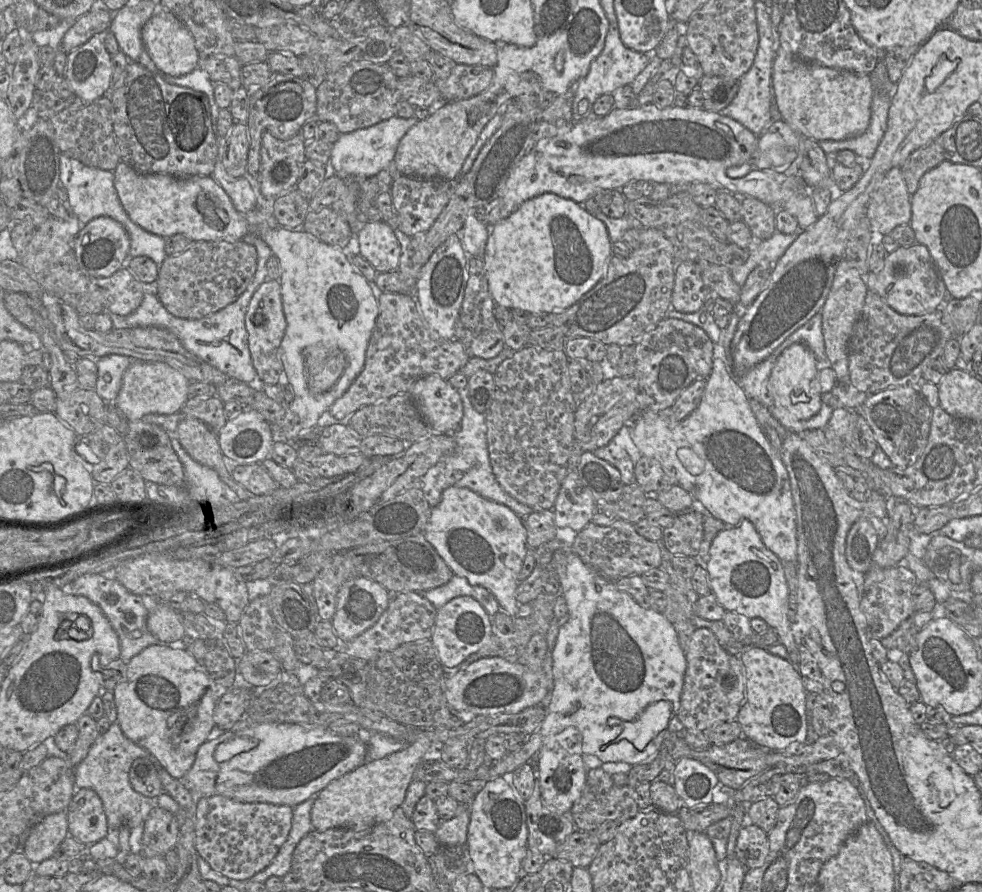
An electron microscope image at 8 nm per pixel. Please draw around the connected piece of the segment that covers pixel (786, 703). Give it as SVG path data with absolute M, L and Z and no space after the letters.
M754 646L740 659L745 668L744 698L736 720L742 735L771 751L784 751L806 741L806 690L798 669L791 660L773 655L763 647Z

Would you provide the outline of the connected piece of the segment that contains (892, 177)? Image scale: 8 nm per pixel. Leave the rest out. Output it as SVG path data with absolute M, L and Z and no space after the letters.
M891 168L872 192L866 208L866 216L870 224L871 232L879 232L882 235L886 235L890 234L897 226L910 223L910 198L911 195L907 190L901 168Z

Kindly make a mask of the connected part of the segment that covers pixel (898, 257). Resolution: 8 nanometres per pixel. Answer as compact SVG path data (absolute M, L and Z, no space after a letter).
M914 243L909 247L899 246L886 255L884 267L878 273L868 273L865 277L868 291L878 294L893 310L903 315L923 315L940 309L948 298L947 289L926 246Z

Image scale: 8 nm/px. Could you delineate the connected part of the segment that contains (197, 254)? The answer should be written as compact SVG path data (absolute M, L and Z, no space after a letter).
M243 239L229 241L193 241L184 252L167 256L160 265L156 295L168 312L174 316L188 319L199 319L217 312L236 301L246 290L257 269L256 248Z

